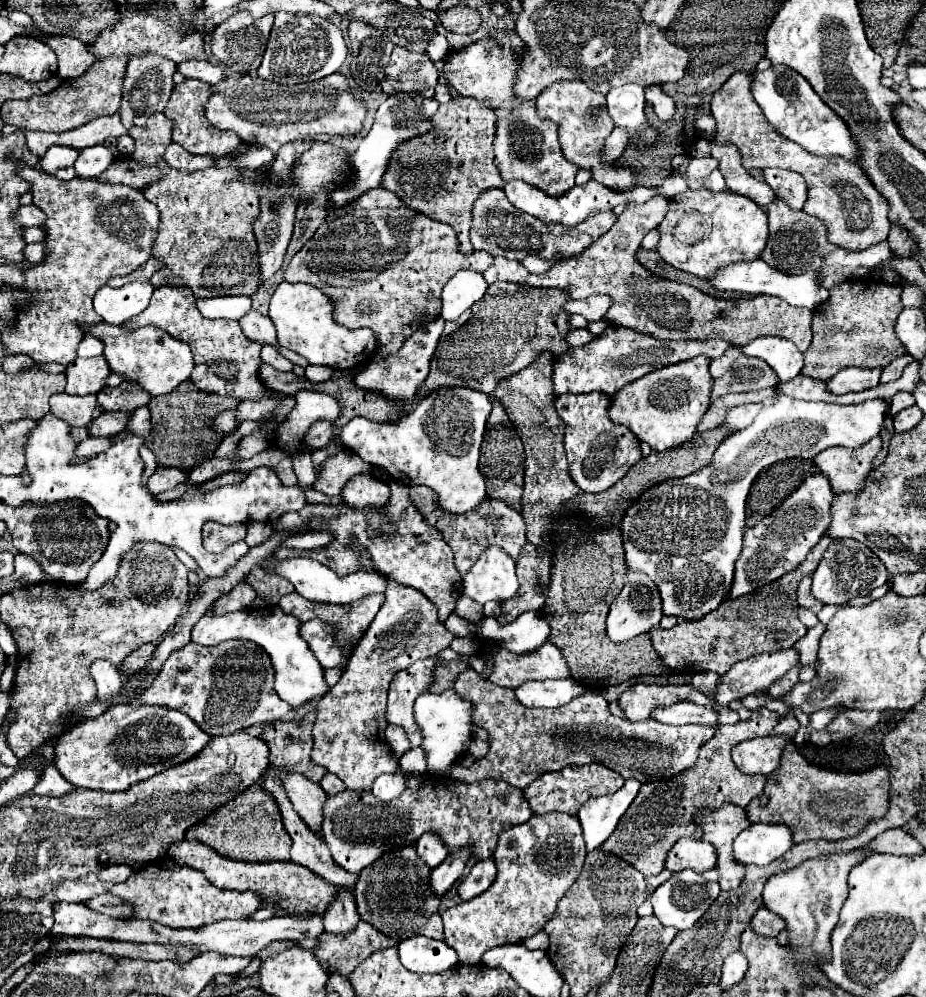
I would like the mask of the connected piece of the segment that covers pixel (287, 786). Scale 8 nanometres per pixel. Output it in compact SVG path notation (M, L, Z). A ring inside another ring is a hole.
M277 771L281 779L281 787L287 793L289 801L293 803L293 809L305 819L309 829L317 831L323 823L323 803L327 799L325 791L319 783L313 783L311 779L303 777L301 773L293 771Z

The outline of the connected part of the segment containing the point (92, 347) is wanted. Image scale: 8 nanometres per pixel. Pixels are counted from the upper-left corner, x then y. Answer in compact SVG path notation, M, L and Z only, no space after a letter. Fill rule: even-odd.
M87 333L83 339L81 339L81 345L77 349L77 355L79 357L97 357L103 353L103 343L99 337Z

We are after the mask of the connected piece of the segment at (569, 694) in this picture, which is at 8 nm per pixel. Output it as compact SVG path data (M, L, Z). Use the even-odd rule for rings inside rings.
M527 681L523 685L517 687L517 701L521 701L521 705L525 707L547 707L547 709L557 709L559 705L567 705L569 701L573 701L575 697L579 697L581 693L585 693L587 689L577 683L577 681Z

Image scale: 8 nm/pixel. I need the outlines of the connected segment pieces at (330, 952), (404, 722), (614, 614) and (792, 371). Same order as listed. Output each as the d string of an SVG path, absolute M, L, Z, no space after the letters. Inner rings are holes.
M359 921L357 929L349 935L321 935L319 949L313 949L315 957L327 969L329 973L341 971L341 975L349 977L353 969L365 961L373 951L393 947L399 941L393 937L387 937L385 933L373 929L367 921Z
M429 657L429 659L417 661L409 669L397 673L391 681L389 701L387 701L387 721L397 723L405 729L405 733L411 741L411 747L415 747L415 743L421 741L421 735L419 735L415 719L413 719L413 703L431 685L433 667L437 665L437 661L439 661L439 657Z
M627 569L623 591L611 603L611 611L607 617L609 639L615 643L621 643L621 641L627 641L629 637L637 637L641 633L647 633L649 629L657 629L661 617L663 617L663 611L661 611L661 597L657 593L657 585L653 585L653 581L649 577L645 577L645 573L637 573L637 571Z
M757 337L741 347L741 353L765 361L777 373L779 383L793 379L803 369L803 355L799 349L781 337Z

